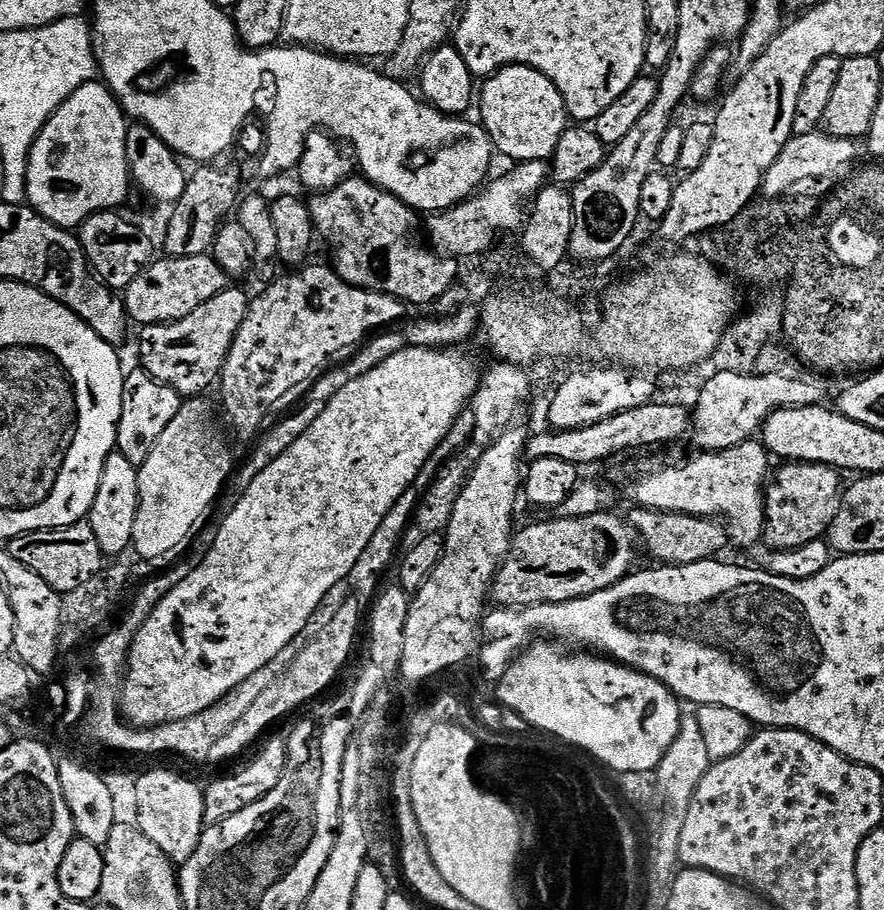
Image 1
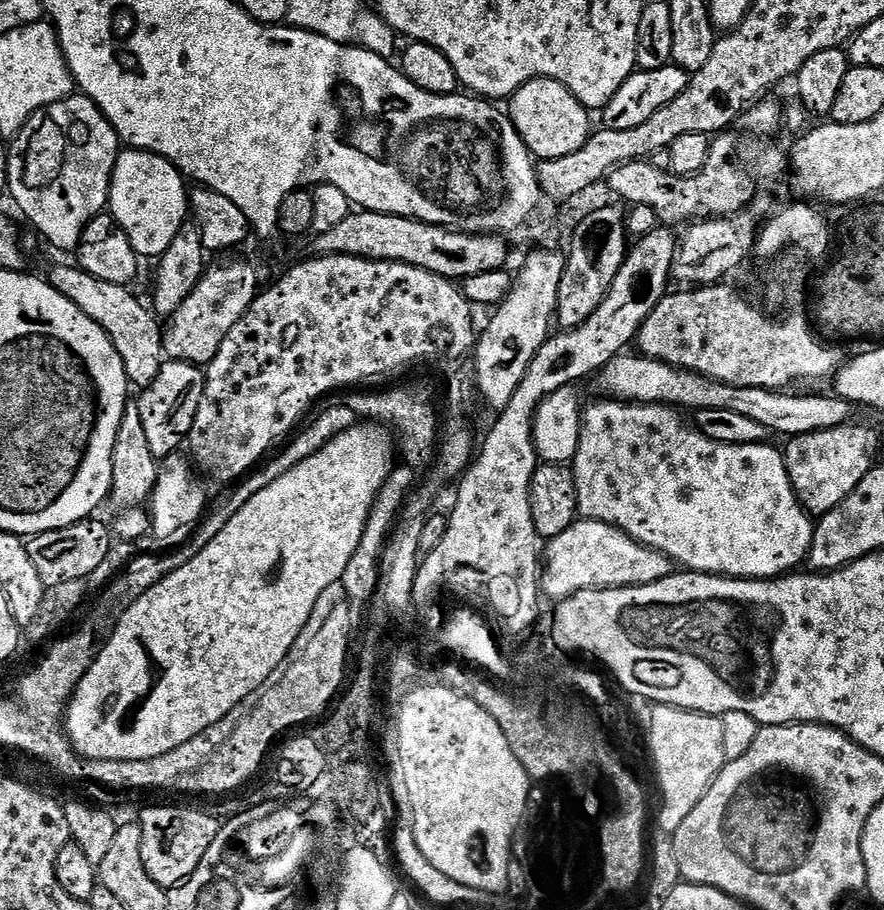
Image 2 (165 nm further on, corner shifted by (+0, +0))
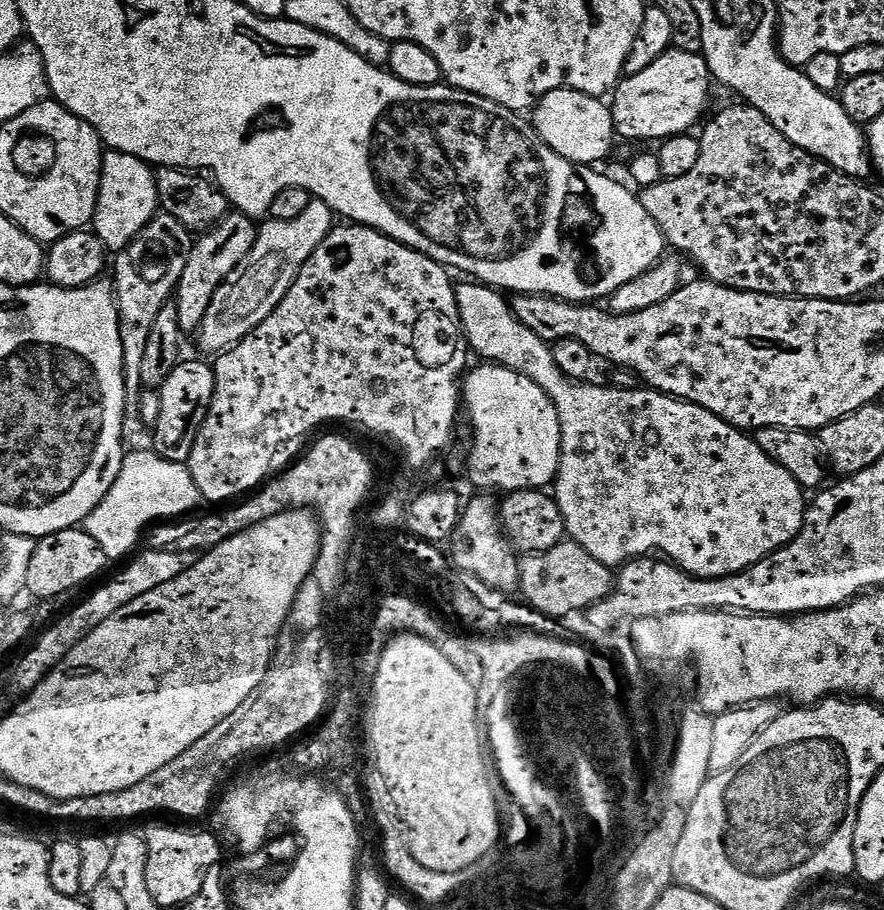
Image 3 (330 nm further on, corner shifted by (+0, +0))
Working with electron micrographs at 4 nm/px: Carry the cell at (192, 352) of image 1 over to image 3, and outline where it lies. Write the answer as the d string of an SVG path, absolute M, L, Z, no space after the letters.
M232 210L193 243L186 270L182 270L180 285L174 293L181 333L195 333L199 329L200 323L206 318L206 312L210 310L210 304L214 302L218 286L222 286L224 279L250 254L257 231L258 224L253 217L247 216L245 212Z

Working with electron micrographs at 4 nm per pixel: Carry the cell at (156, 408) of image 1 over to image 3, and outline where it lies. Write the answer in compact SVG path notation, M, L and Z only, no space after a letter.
M188 358L181 359L176 369L170 374L170 378L166 378L166 382L160 385L158 391L162 400L162 414L154 427L154 433L160 439L161 446L159 445L159 447L162 449L163 455L167 456L169 460L187 461L188 455L194 450L194 442L206 422L206 414L212 405L215 390L215 367L211 363L203 364L200 360L188 360Z

